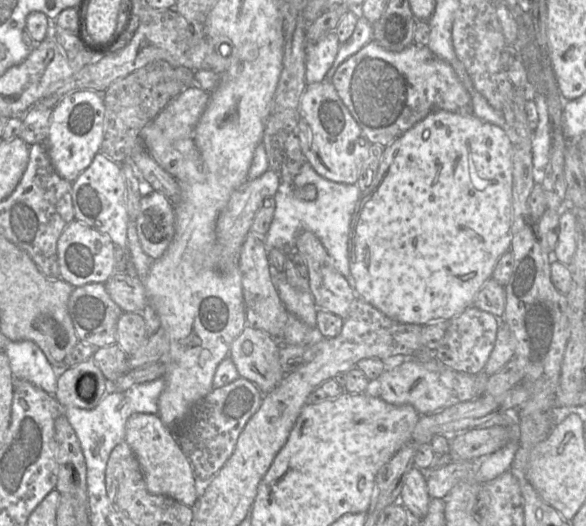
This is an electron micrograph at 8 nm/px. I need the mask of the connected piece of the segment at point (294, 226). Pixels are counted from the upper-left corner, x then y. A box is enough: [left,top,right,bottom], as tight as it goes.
[264,161,362,291]

